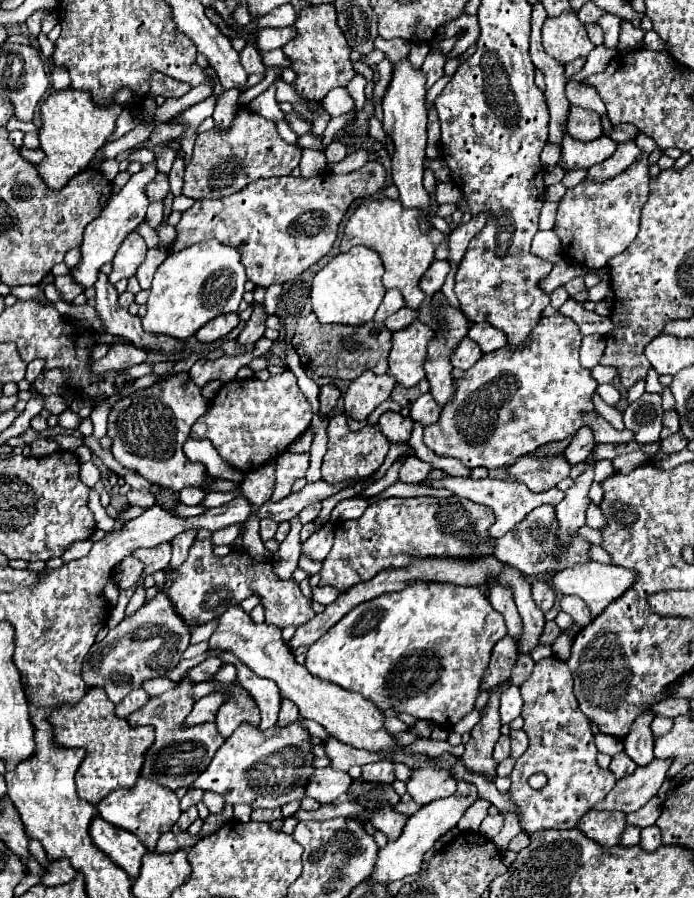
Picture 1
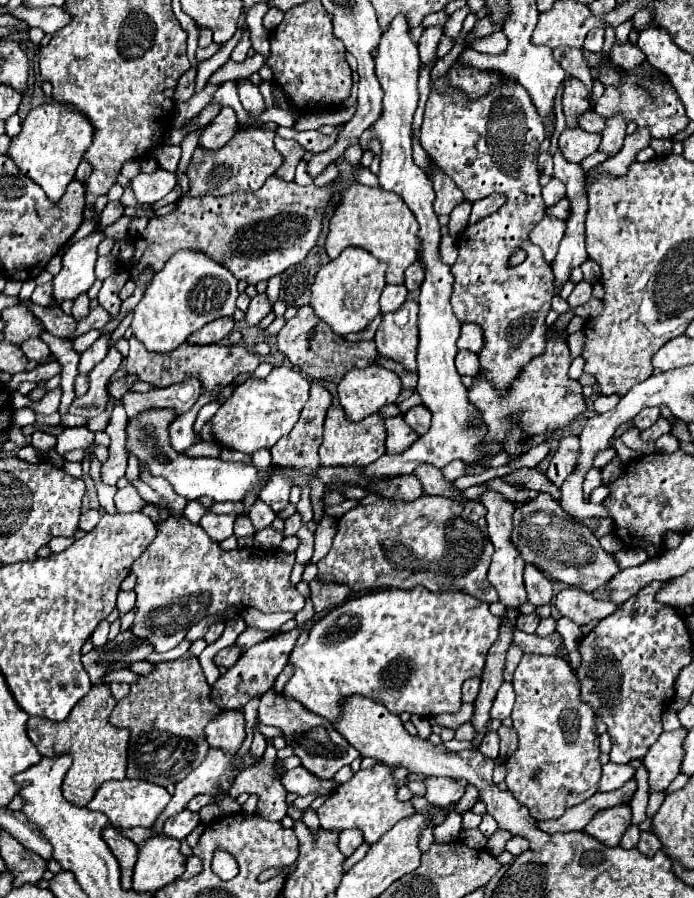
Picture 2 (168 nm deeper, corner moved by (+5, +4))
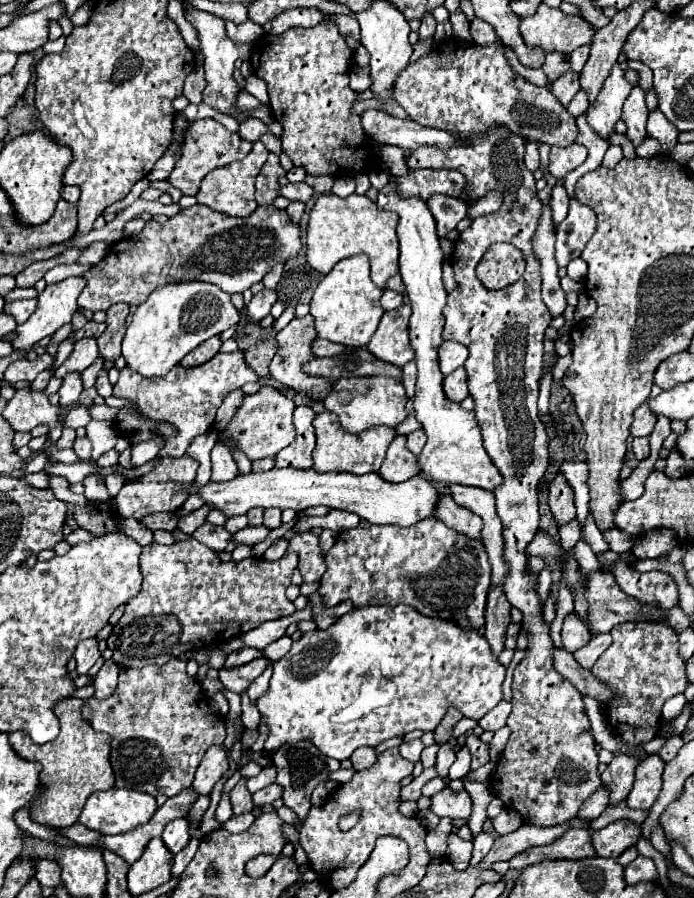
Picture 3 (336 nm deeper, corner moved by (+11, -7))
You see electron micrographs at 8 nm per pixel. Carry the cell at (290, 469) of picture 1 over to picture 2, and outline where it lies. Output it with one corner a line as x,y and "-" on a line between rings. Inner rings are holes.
270,480
270,484
266,484
266,488
260,492
260,498
274,512
280,512
288,506
288,496
290,496
290,484
286,484
286,480

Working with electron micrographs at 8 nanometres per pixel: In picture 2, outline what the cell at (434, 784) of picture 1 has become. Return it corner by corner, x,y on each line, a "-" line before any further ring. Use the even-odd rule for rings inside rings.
446,778
426,780
426,800
434,806
440,808
456,806
462,796
464,796
464,788
456,780
446,780

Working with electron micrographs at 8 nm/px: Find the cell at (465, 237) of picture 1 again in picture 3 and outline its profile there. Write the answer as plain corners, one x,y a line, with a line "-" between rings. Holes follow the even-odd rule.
492,191
492,193
484,195
482,199
474,201
474,203
468,207
468,217
470,217
470,219
478,219
480,215
496,213
496,211
500,209
500,205
502,205
502,193

